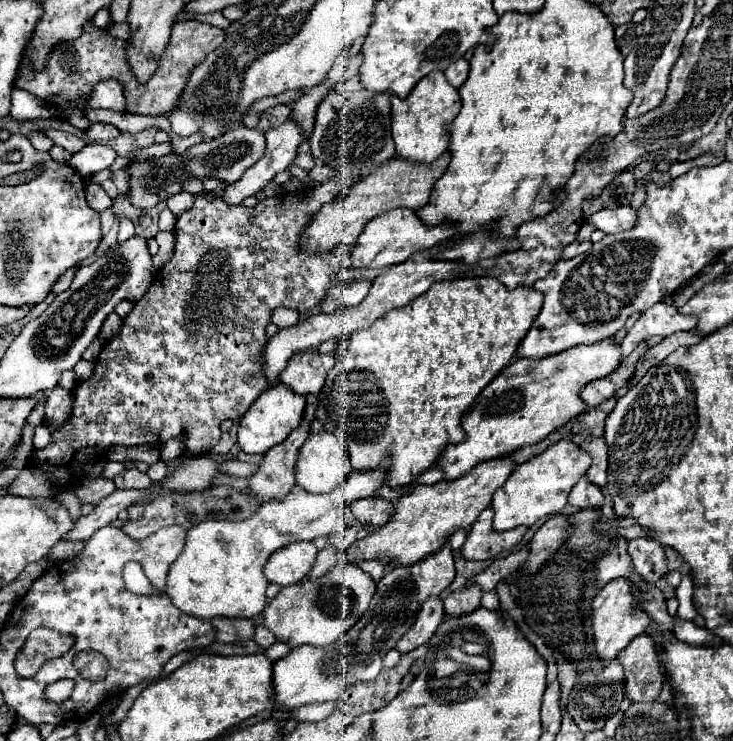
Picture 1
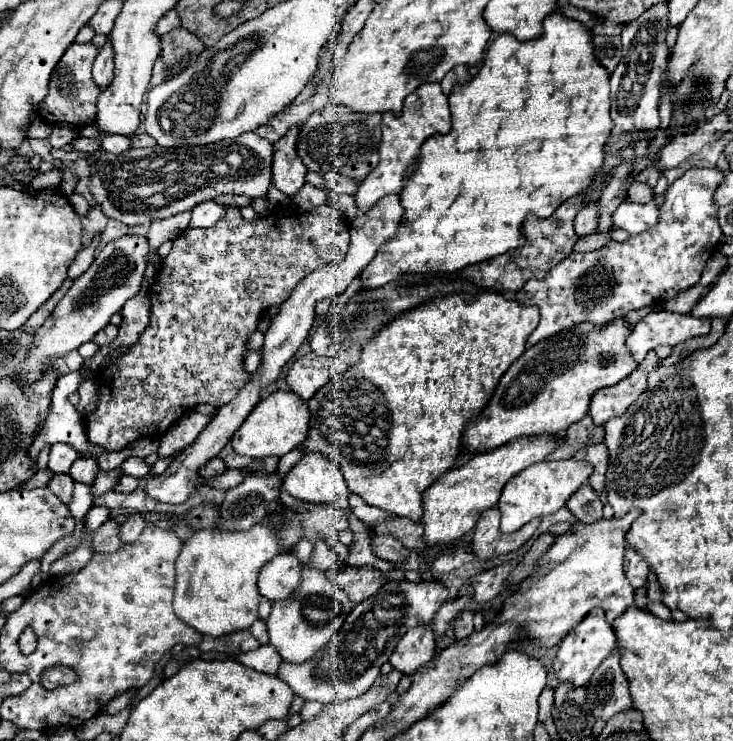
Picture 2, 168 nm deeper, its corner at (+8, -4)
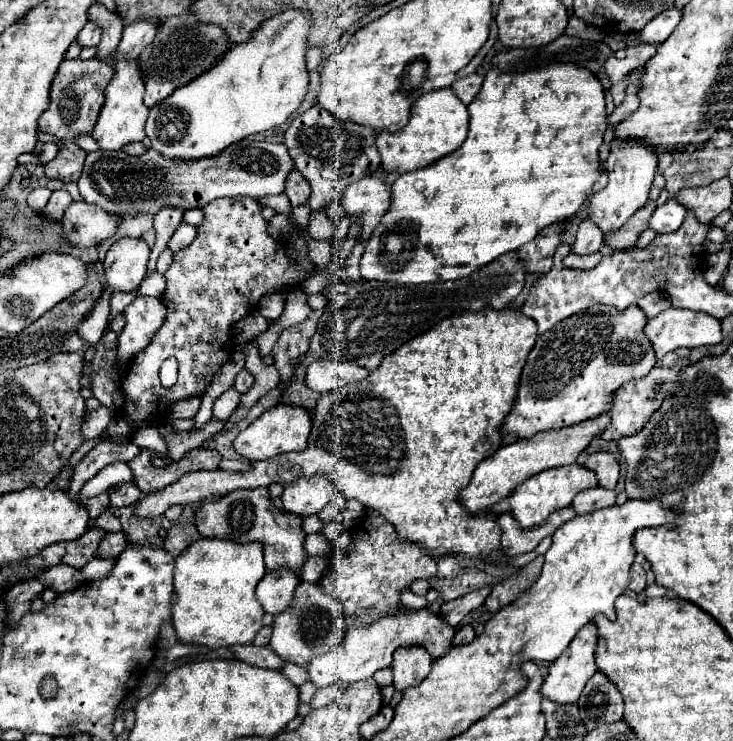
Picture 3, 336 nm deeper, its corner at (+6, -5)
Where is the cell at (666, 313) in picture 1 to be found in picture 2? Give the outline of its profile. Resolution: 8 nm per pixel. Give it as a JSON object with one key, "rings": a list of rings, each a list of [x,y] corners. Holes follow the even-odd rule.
{"rings":[[[668,310],[652,312],[640,320],[626,340],[628,350],[636,362],[642,362],[650,350],[660,344],[676,346],[696,336],[710,332],[710,318],[696,318],[692,314],[676,314]]]}

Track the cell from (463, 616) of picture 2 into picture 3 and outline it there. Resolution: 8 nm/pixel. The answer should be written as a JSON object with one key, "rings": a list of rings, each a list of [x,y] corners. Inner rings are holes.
{"rings":[[[462,625],[462,627],[456,631],[456,635],[454,635],[454,639],[452,639],[452,645],[470,643],[474,637],[476,637],[476,633],[474,633],[474,627],[472,627],[472,625]]]}

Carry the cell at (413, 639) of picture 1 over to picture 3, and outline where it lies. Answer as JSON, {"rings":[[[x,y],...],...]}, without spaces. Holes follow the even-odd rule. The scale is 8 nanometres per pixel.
{"rings":[[[398,647],[392,663],[394,689],[404,691],[418,685],[432,667],[432,655],[424,647]]]}

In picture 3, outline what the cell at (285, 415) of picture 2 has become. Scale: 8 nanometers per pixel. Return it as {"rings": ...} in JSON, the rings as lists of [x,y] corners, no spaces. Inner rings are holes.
{"rings":[[[278,403],[276,407],[264,411],[256,421],[252,421],[246,429],[242,429],[238,433],[238,437],[234,439],[234,449],[252,463],[268,459],[278,453],[304,451],[308,435],[310,435],[310,427],[312,427],[312,421],[310,421],[310,413],[306,409],[296,407],[296,405]]]}

